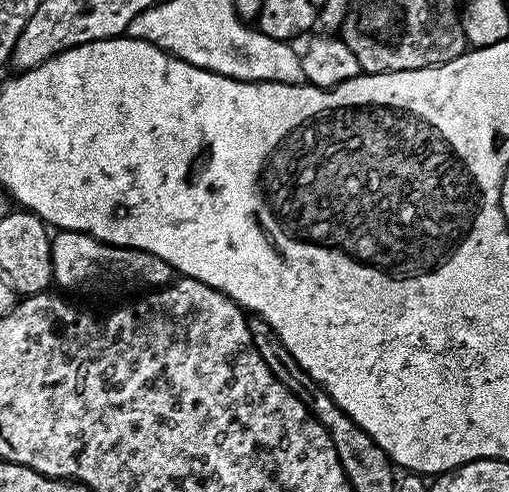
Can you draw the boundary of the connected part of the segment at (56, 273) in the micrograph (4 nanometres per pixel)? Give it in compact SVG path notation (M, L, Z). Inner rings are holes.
M73 230L59 231L52 239L52 281L57 287L65 286L68 290L75 286L113 286L116 290L124 290L127 286L163 288L173 278L172 266L150 252L108 246L94 236Z

